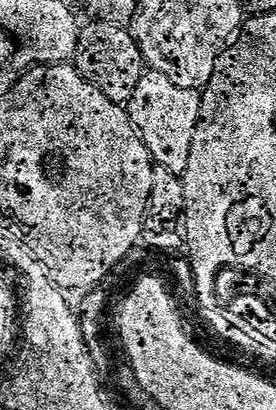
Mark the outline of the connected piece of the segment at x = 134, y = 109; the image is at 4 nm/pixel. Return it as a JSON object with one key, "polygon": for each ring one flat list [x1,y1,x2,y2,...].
{"polygon":[[148,69,137,84,131,101,125,109,131,116,136,132,141,136,145,148,151,153,151,160,159,170,167,170,180,176,189,168,189,151,193,149,193,132,203,107,203,96,198,89,190,86,178,86,161,72]]}

